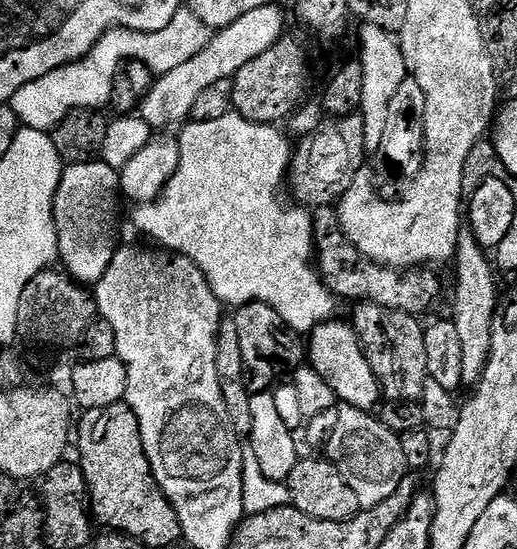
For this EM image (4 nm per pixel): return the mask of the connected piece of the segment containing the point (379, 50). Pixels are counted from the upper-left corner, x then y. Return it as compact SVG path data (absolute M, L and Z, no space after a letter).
M364 23L360 31L360 59L358 78L362 81L362 101L358 114L365 123L365 149L368 153L379 152L385 132L387 105L398 85L409 76L402 49L393 32L383 31L378 25Z

